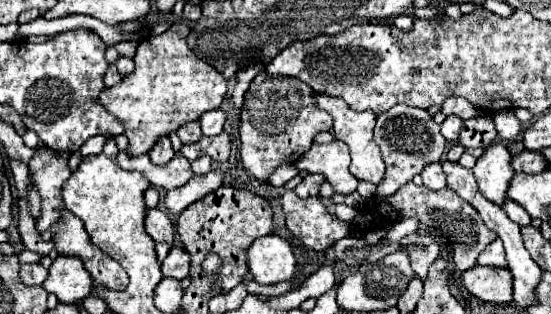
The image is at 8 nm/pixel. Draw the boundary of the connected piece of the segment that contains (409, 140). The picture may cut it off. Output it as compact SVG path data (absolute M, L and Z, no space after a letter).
M395 105L389 111L381 113L375 125L375 139L385 141L385 153L381 155L387 165L387 173L385 173L385 181L377 187L375 195L367 200L369 204L373 204L373 199L376 201L378 197L383 199L393 195L401 185L405 185L417 173L421 173L425 165L437 163L445 153L445 139L441 137L439 125L433 121L429 111L409 105Z

